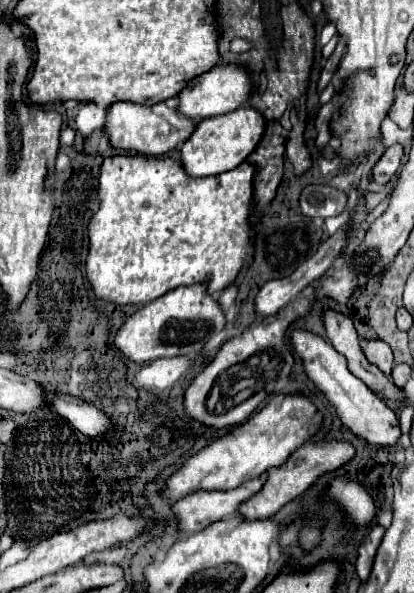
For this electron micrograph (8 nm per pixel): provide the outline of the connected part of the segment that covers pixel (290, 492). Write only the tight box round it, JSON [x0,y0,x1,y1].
[238,441,356,519]

